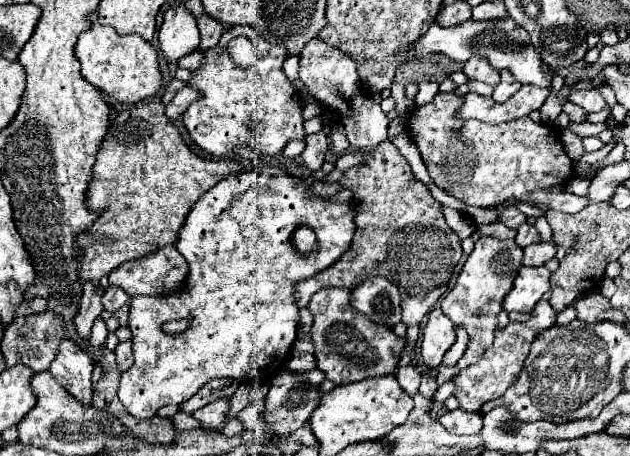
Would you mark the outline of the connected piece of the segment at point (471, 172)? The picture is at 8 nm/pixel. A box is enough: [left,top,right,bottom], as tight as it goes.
[406,92,570,208]

